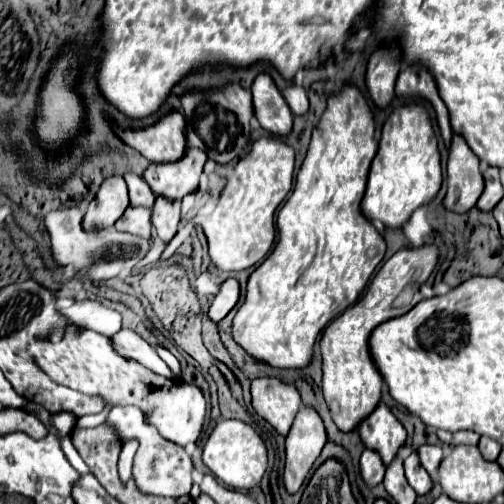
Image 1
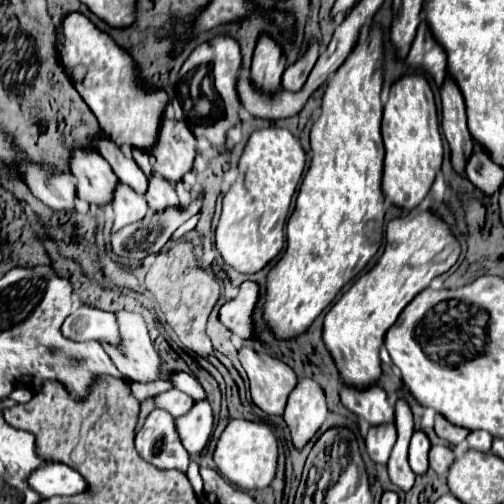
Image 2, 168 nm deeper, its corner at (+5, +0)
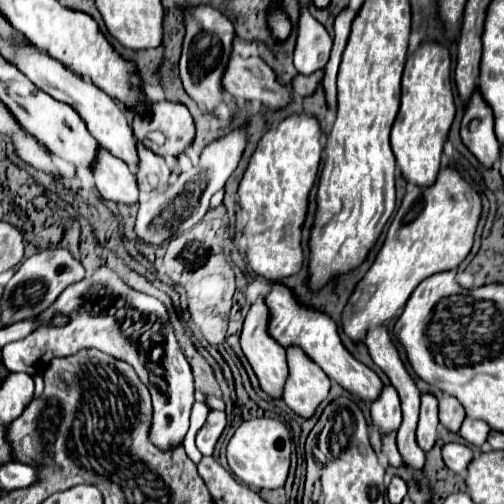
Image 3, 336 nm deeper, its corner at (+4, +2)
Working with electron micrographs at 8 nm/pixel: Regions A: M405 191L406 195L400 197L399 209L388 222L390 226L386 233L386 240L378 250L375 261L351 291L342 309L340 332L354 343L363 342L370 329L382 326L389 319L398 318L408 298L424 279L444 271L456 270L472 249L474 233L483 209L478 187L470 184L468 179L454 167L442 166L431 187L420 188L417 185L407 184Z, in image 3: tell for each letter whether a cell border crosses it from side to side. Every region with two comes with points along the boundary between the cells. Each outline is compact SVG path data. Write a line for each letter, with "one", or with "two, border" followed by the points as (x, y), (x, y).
A: one

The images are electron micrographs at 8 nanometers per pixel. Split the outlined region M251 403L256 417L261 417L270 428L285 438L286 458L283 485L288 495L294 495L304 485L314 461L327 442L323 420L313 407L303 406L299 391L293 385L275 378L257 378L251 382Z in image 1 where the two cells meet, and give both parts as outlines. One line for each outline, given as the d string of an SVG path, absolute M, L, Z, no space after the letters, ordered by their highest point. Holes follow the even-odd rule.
M257 378L251 385L251 403L256 417L261 417L280 437L287 437L303 406L299 391L275 378Z
M301 406L285 440L283 485L288 495L294 495L304 485L327 442L323 420L315 408Z

